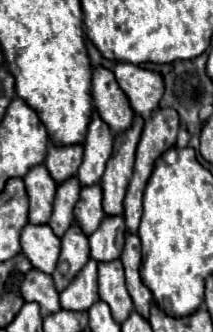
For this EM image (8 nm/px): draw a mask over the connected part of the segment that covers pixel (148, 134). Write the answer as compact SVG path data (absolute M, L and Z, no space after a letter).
M159 108L153 112L153 118L149 118L143 126L143 132L141 132L141 138L139 138L139 144L137 144L137 154L135 154L135 172L133 172L133 178L129 182L129 188L127 188L127 196L125 196L125 202L123 202L123 214L125 214L125 226L127 226L127 232L135 234L137 232L137 226L139 226L139 220L141 220L141 210L143 210L143 190L145 190L145 184L153 172L153 166L155 166L155 160L169 148L175 146L175 140L177 140L177 130L179 130L179 114L173 110L173 108Z

